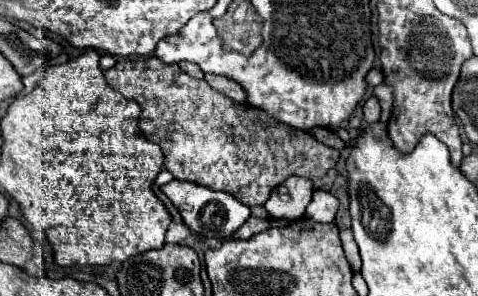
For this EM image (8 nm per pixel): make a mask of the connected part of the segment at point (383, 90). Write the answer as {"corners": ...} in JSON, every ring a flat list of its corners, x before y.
{"corners":[[381,83,374,88,373,94,378,97,382,108,380,121,382,121,382,123,388,123,392,115,392,105,394,100,392,87,385,83]]}

